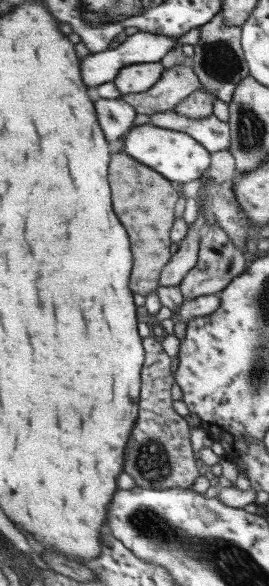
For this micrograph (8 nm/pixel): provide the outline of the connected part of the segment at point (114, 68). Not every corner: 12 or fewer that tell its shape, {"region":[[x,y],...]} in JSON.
{"region":[[129,33],[112,50],[84,58],[84,82],[95,89],[126,66],[158,62],[177,39]]}

